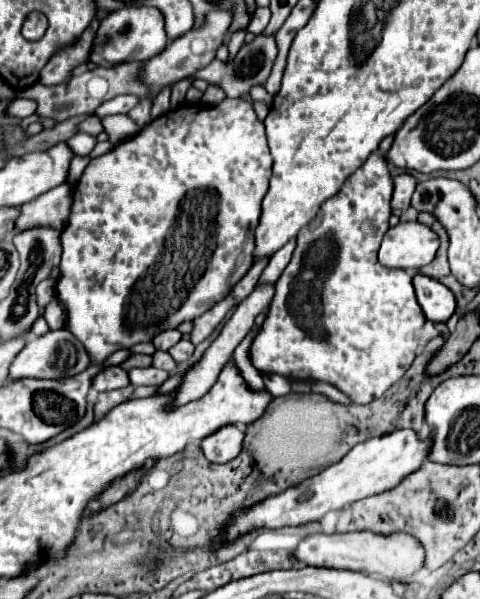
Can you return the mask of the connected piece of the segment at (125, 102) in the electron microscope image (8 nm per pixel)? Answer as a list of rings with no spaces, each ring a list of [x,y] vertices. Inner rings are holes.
[[[119,95],[111,101],[105,101],[99,107],[99,115],[101,117],[105,117],[105,115],[123,115],[123,113],[129,113],[137,103],[139,103],[137,95]]]

